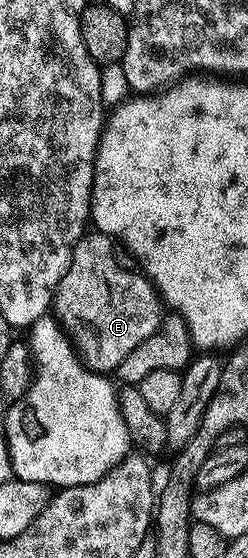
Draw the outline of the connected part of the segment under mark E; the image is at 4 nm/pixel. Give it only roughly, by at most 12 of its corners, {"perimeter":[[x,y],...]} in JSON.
{"perimeter":[[85,233],[55,317],[105,376],[166,313],[109,235]]}

